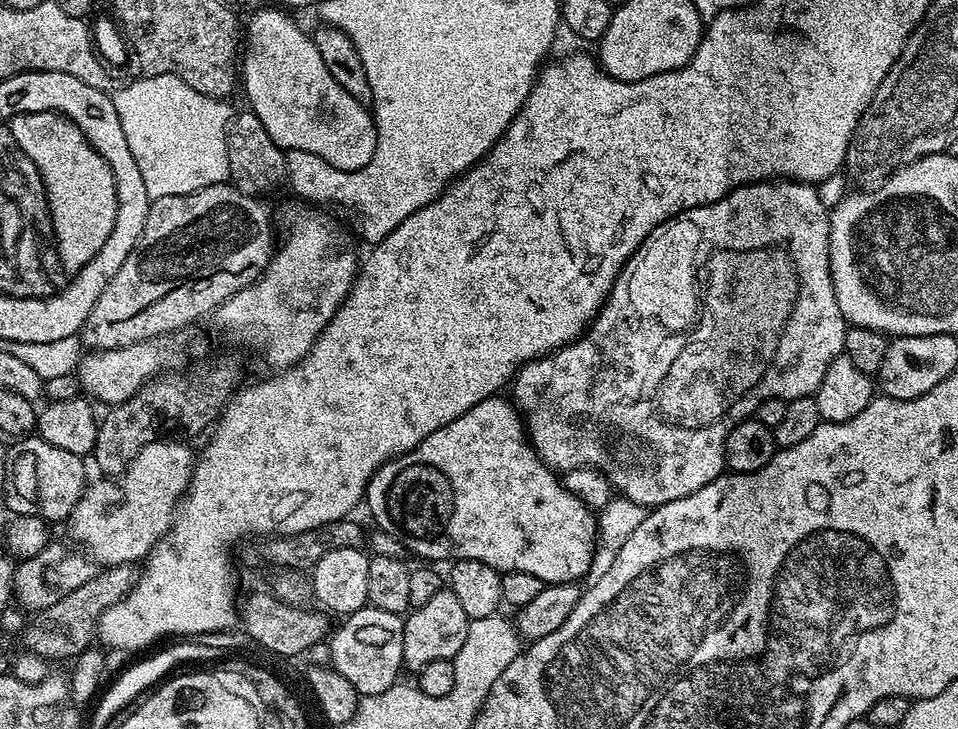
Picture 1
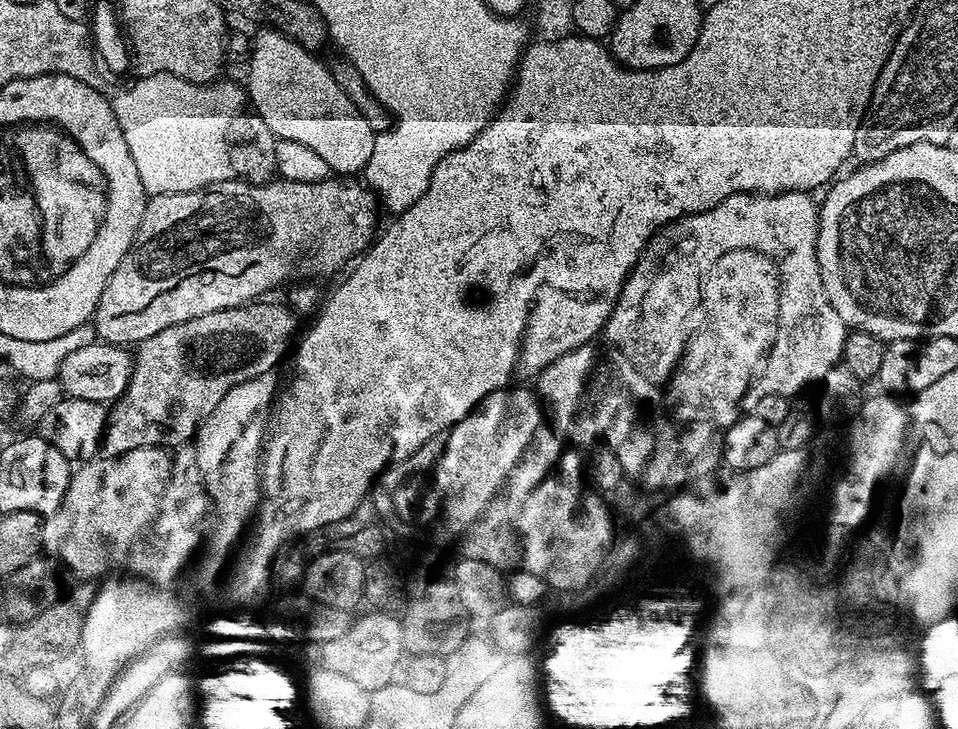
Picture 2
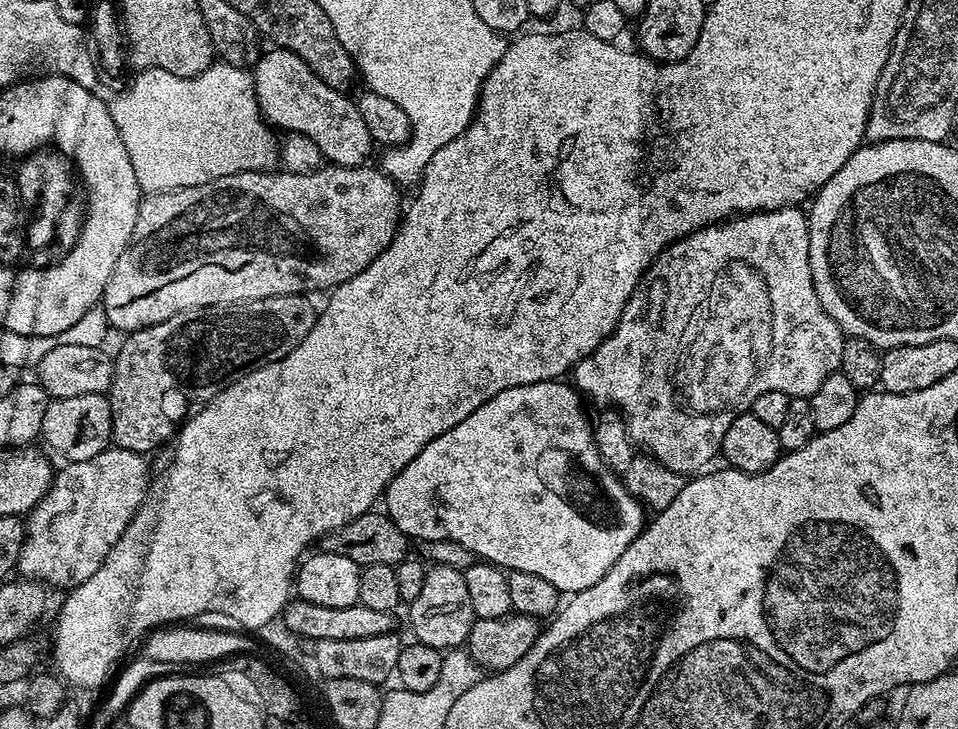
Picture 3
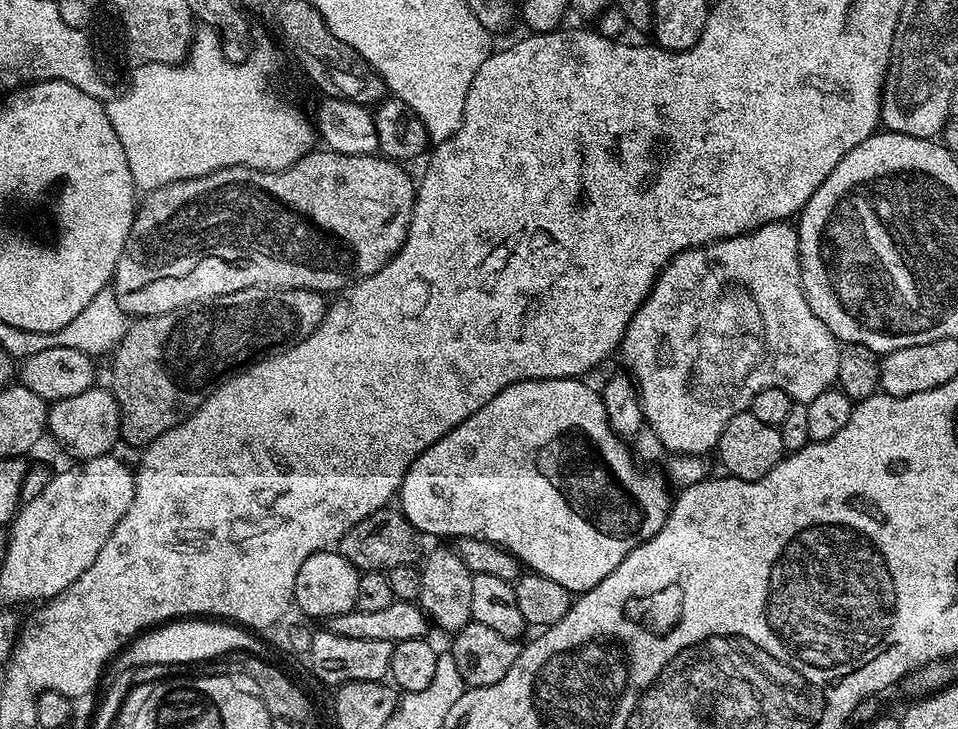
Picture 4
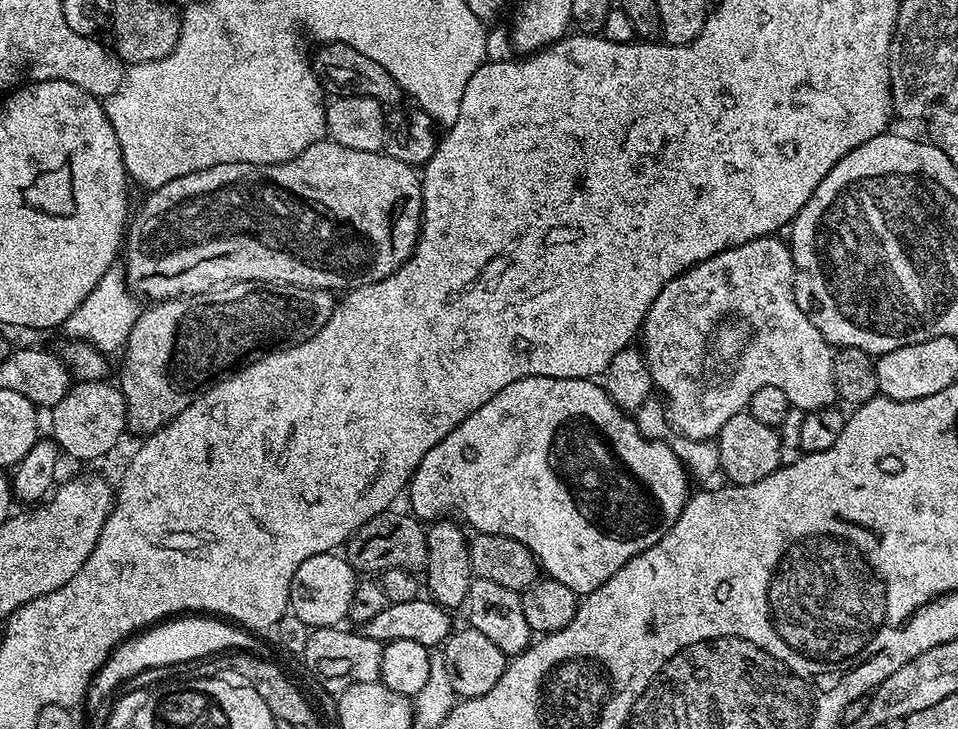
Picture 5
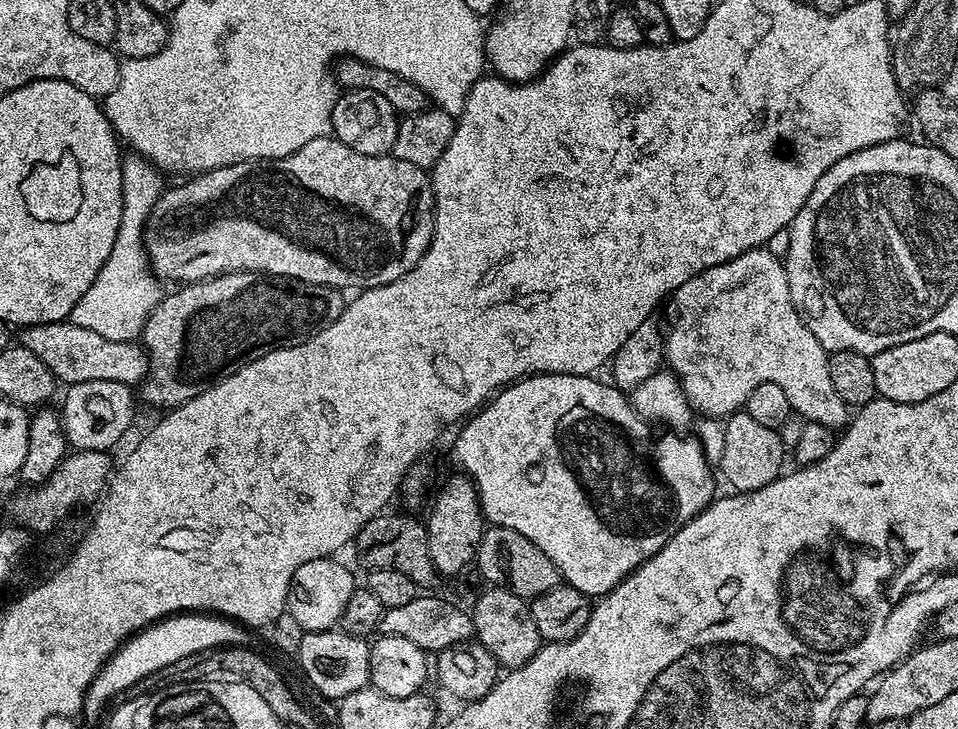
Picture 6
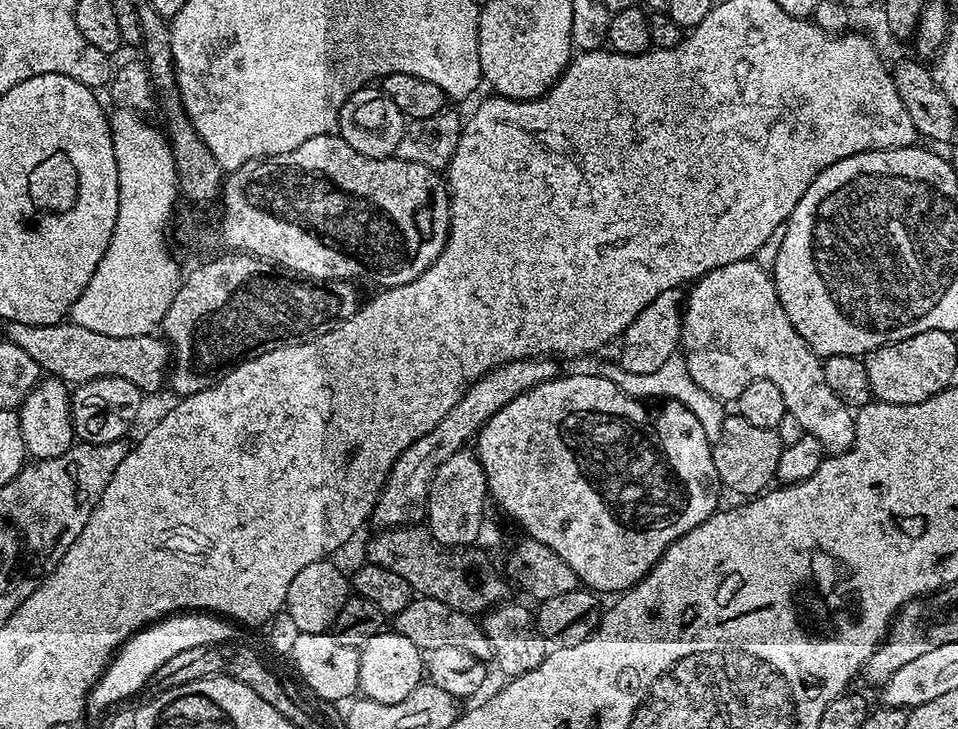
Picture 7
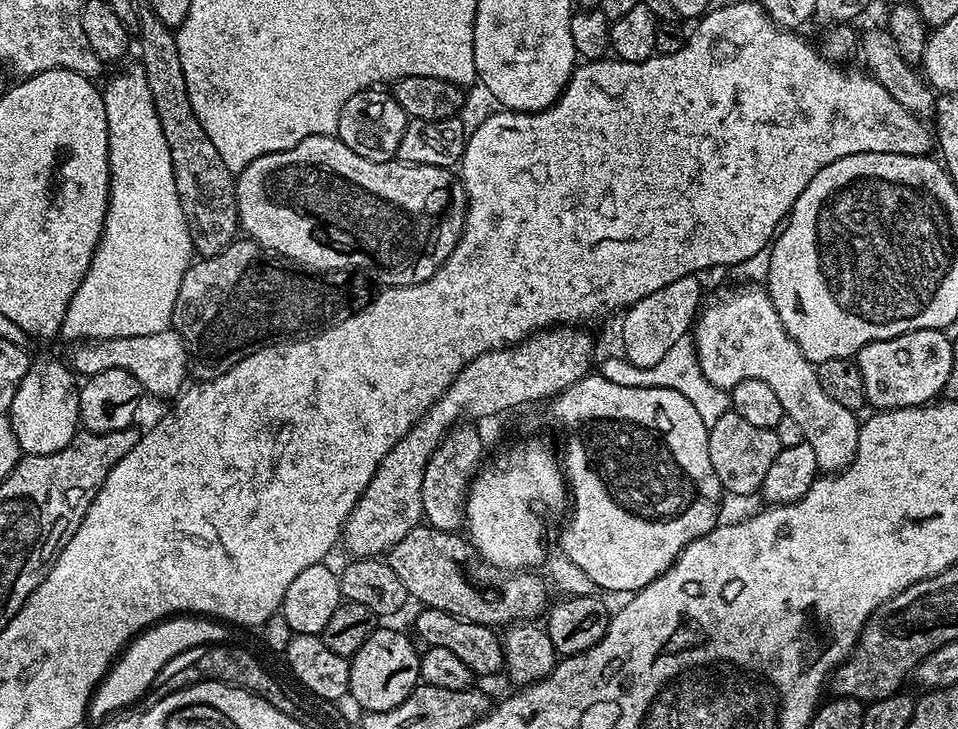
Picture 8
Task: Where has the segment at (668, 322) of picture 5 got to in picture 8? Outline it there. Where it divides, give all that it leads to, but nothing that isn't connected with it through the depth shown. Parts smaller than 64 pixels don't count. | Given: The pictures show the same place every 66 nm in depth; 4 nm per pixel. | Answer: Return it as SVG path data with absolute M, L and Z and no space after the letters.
M760 286L736 287L740 288L722 293L709 304L707 301L694 321L694 343L702 374L706 374L714 386L725 390L738 386L744 378L766 382L766 386L778 394L784 414L802 426L804 443L814 449L820 472L844 471L858 450L861 421L857 413L846 410L846 406L834 402L834 398L822 390L816 365L798 350L794 338L786 334L786 326L782 326L782 318L778 318L778 310L774 310L774 302L767 291Z

